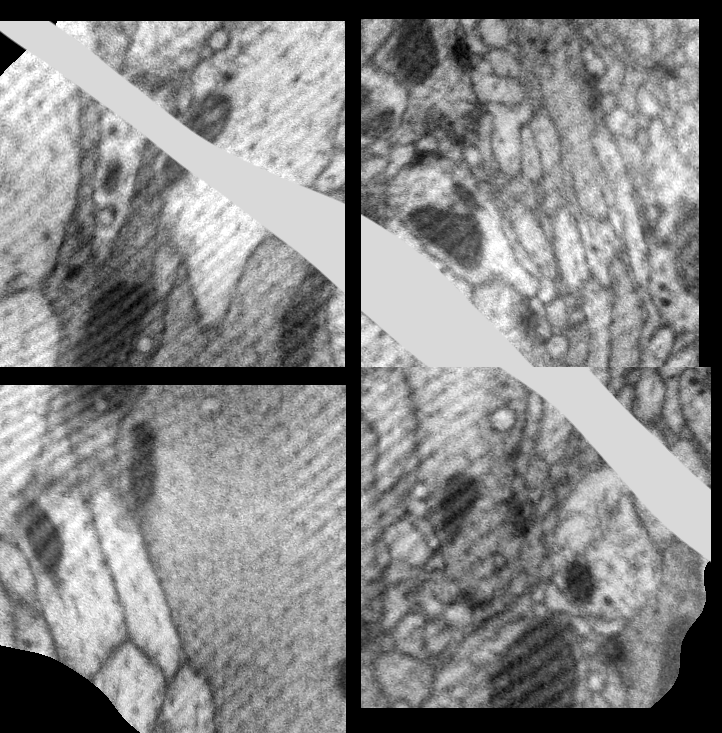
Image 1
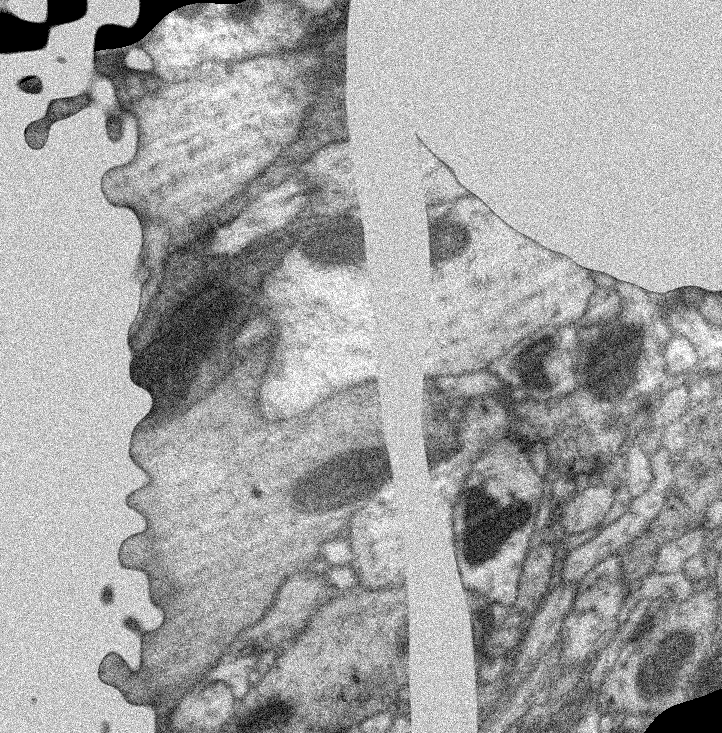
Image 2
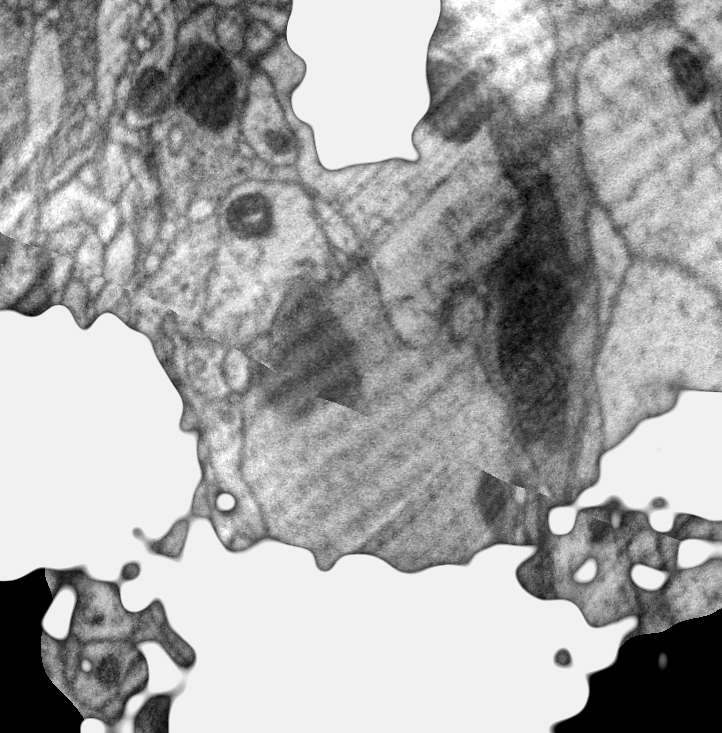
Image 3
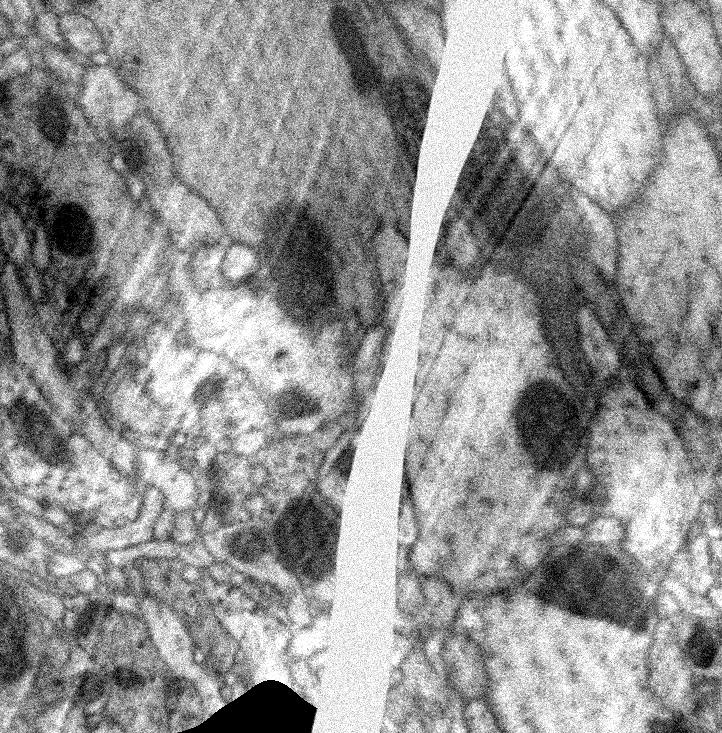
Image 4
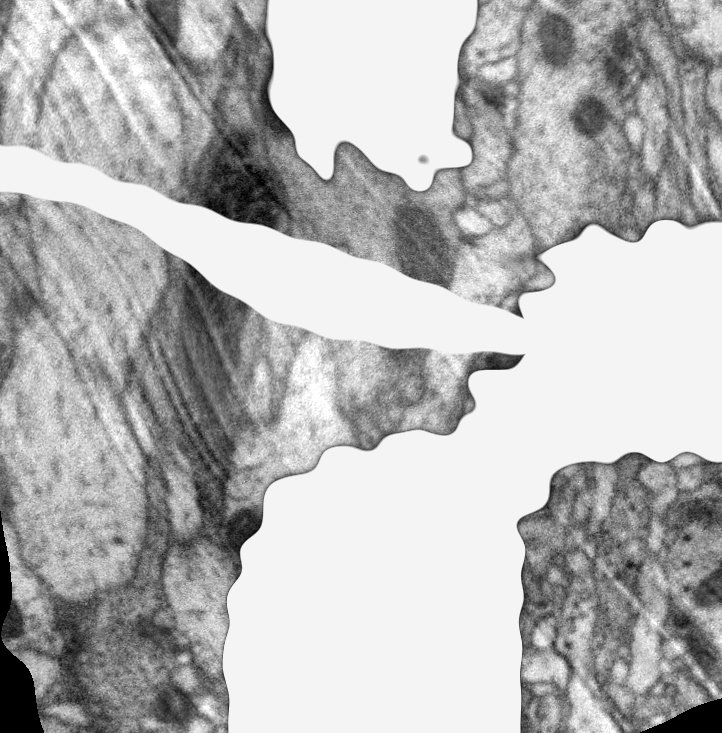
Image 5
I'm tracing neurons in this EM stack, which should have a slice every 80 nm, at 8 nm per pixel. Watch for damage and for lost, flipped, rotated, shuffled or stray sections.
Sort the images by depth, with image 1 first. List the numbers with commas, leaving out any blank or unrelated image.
1, 2, 5, 4, 3

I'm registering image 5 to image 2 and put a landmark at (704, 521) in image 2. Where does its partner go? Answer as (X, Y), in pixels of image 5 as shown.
(654, 529)

